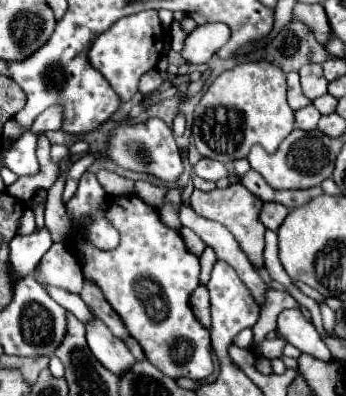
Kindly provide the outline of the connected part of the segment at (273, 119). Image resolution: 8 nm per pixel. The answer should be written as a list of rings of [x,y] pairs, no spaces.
[[[267,61],[241,63],[231,71],[223,71],[205,91],[195,107],[193,135],[195,145],[203,157],[229,163],[247,157],[251,145],[259,143],[263,149],[277,151],[279,143],[295,127],[293,111],[287,105],[286,75]]]

